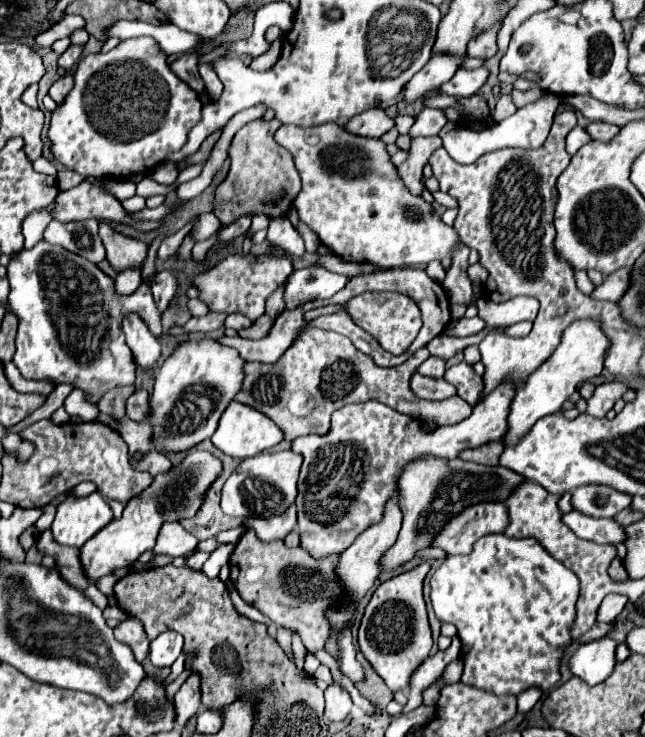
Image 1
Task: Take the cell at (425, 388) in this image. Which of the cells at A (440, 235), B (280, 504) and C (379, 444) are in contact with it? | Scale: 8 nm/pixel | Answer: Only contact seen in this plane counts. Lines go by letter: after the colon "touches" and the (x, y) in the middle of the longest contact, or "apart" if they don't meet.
A: apart
B: apart
C: apart

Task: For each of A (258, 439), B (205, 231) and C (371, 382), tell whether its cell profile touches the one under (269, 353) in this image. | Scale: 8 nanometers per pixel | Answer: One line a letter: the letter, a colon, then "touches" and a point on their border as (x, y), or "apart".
A: apart
B: apart
C: touches (279, 357)

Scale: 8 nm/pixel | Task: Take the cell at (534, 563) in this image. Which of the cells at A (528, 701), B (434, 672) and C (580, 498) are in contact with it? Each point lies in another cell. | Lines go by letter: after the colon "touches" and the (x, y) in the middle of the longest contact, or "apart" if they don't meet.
A: touches (531, 687)
B: touches (461, 644)
C: apart

